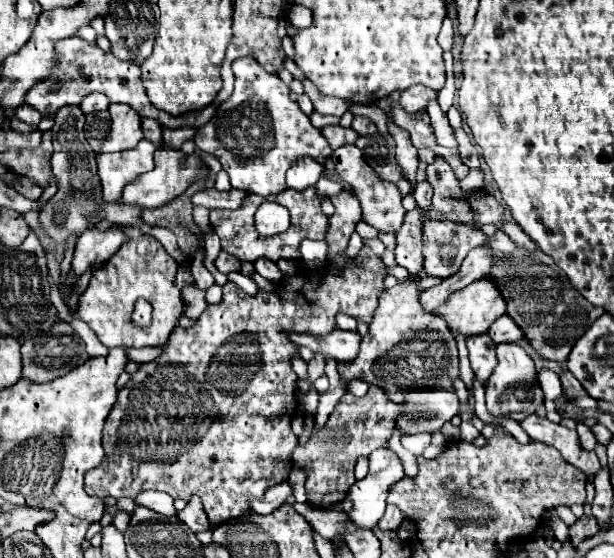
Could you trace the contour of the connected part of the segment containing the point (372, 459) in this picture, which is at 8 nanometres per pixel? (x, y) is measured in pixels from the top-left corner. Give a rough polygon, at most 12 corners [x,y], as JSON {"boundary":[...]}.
{"boundary":[[388,448],[368,456],[368,476],[348,492],[348,516],[374,528],[388,488],[404,478],[402,460]]}

